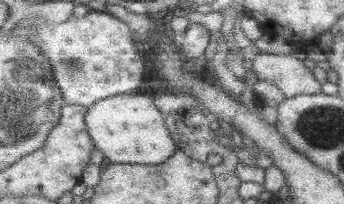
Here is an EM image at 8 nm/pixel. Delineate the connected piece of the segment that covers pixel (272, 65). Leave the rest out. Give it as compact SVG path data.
M260 52L252 59L249 65L257 79L266 80L278 85L286 94L286 99L302 94L322 93L322 83L316 79L312 69L306 67L303 60L296 59L292 55Z

